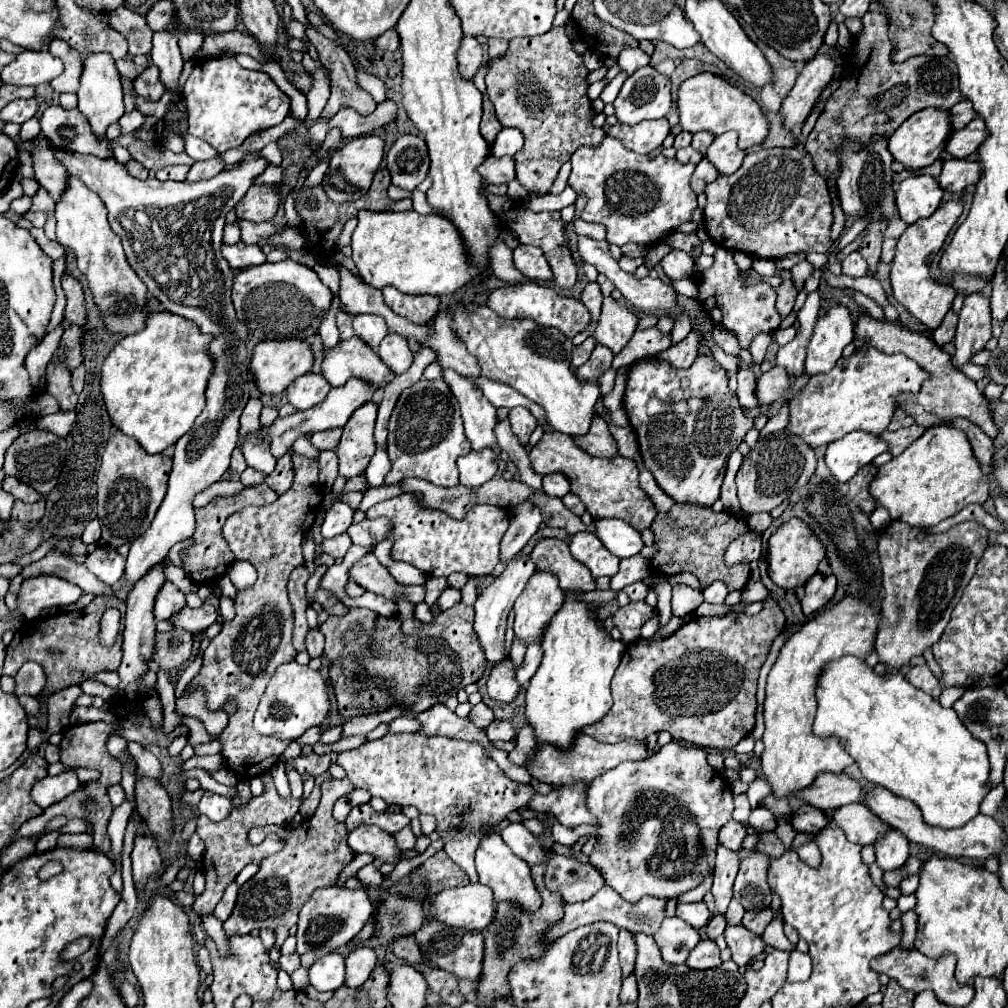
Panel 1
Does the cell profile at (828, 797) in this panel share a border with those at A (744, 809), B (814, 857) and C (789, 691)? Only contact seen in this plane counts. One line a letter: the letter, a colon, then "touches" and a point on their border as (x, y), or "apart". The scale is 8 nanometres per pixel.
A: apart
B: apart
C: touches (814, 779)

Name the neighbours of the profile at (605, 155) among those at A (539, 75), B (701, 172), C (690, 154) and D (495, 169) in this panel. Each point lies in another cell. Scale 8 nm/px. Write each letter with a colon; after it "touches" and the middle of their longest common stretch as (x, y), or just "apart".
A: touches (586, 144)
B: touches (690, 181)
C: touches (684, 163)
D: apart

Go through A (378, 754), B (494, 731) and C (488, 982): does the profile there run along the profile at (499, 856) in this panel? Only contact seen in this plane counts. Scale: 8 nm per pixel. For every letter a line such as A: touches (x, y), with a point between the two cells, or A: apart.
A: touches (475, 854)
B: apart
C: touches (519, 905)

